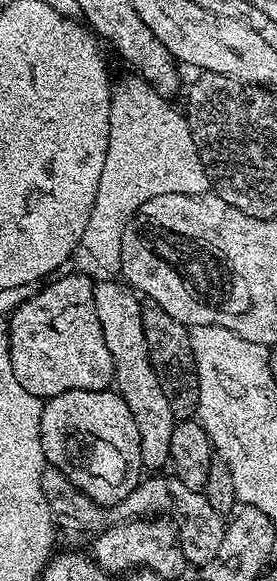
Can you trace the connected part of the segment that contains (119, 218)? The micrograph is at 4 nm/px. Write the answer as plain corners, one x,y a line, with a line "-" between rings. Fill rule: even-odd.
130,74
127,80
122,80
113,85
110,93
110,129
108,130
108,154
104,158
104,174
100,174
100,186
96,190
96,202
92,206
92,214
88,218
88,226
84,226
84,234
82,235
81,247
86,248
86,252
99,264
102,268
115,267
116,250
122,247
122,235
126,229
126,224
133,219
138,208
142,207
144,202
148,202
152,198
156,198
160,194
188,194
189,196
201,196
211,191
212,185
210,175
206,172
206,167
202,164
202,159
198,157
198,148
194,144
194,139
190,133
190,128
186,124
185,115
181,111
178,112
173,108
174,105
169,99
162,97
151,88
146,81
139,78
137,75

